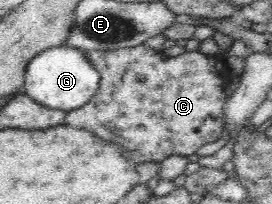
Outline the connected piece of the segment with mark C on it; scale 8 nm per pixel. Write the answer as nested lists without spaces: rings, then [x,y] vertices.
[[[132,44],[130,47],[117,48],[114,50],[84,50],[88,61],[92,63],[92,66],[100,73],[100,86],[96,91],[96,94],[84,106],[75,108],[68,111],[65,116],[65,122],[68,126],[76,126],[76,128],[86,128],[86,130],[92,130],[96,136],[108,140],[110,143],[116,143],[118,147],[122,147],[124,151],[128,151],[129,158],[133,158],[137,164],[149,163],[149,162],[162,162],[166,158],[172,158],[172,156],[182,156],[184,158],[194,154],[201,146],[208,144],[208,142],[214,142],[222,136],[223,124],[224,124],[224,109],[227,98],[229,97],[232,86],[236,83],[235,72],[230,71],[228,64],[222,55],[219,56],[207,56],[200,51],[200,48],[179,54],[175,57],[165,57],[162,52],[158,52],[144,44]]]

